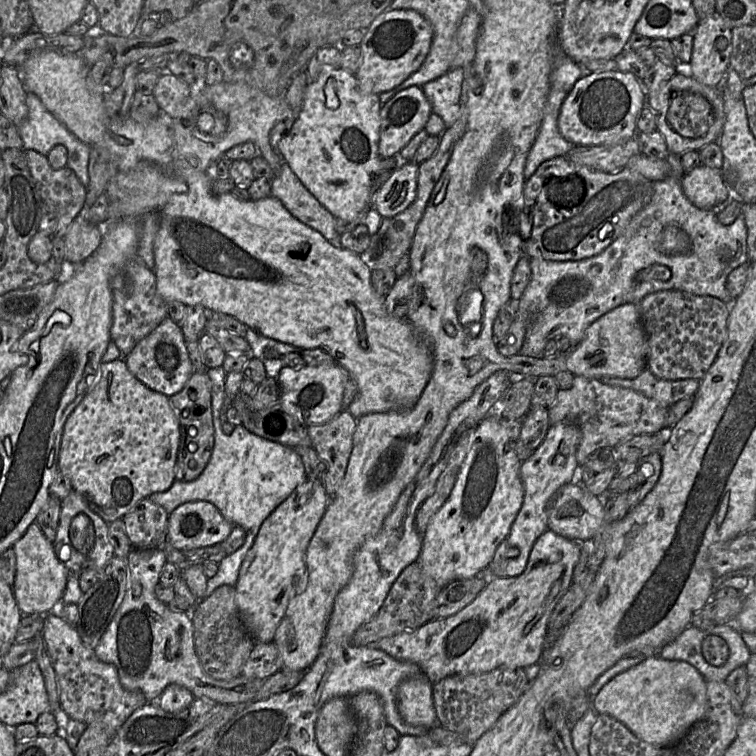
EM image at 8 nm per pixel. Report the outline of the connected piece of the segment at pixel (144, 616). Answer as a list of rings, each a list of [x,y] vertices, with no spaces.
[[[163,547],[133,549],[127,556],[130,576],[118,612],[94,649],[97,658],[116,667],[122,686],[142,692],[149,703],[156,703],[171,684],[187,688],[195,697],[221,704],[249,704],[256,701],[265,679],[239,676],[231,681],[216,680],[205,673],[194,644],[194,626],[188,612],[171,611],[157,599],[155,589],[167,563]]]

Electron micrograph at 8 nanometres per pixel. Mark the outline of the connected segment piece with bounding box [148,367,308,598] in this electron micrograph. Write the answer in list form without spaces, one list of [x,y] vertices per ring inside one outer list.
[[[219,367],[208,369],[206,373],[211,382],[215,431],[214,447],[210,460],[197,479],[190,482],[175,480],[168,490],[154,493],[148,497],[169,514],[180,505],[188,502],[210,502],[226,520],[247,531],[244,544],[234,553],[226,556],[218,564],[219,568],[216,575],[208,579],[204,598],[212,595],[217,588],[223,585],[236,585],[240,568],[256,539],[260,525],[300,484],[308,479],[302,459],[294,448],[261,438],[242,425],[232,425],[235,429],[230,435],[223,433],[220,414],[226,396],[225,378],[227,372],[223,367]]]

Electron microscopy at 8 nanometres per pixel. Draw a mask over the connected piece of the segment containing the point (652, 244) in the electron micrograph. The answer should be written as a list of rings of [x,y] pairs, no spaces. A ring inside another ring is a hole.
[[[669,153],[666,161],[670,167],[670,173],[664,180],[654,182],[650,202],[632,218],[624,232],[601,253],[576,261],[530,258],[531,279],[517,301],[519,312],[528,312],[531,315],[530,328],[520,354],[541,358],[547,342],[562,336],[569,339],[572,349],[581,341],[586,329],[602,315],[623,303],[640,301],[645,296],[658,291],[680,290],[698,296],[713,296],[726,304],[731,302],[732,298],[726,287],[728,276],[732,270],[748,261],[748,234],[744,217],[740,213],[732,224],[723,225],[719,222],[714,209],[699,209],[694,206],[682,190],[681,180],[685,172],[680,157]],[[667,226],[677,226],[689,235],[692,241],[690,252],[667,255],[660,250],[660,235]],[[653,265],[664,265],[669,268],[670,278],[665,281],[638,281],[637,274]]]

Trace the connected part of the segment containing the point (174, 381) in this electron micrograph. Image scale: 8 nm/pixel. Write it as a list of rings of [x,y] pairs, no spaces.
[[[170,318],[164,319],[133,350],[123,357],[129,371],[148,388],[171,397],[180,392],[195,373],[181,325]]]

